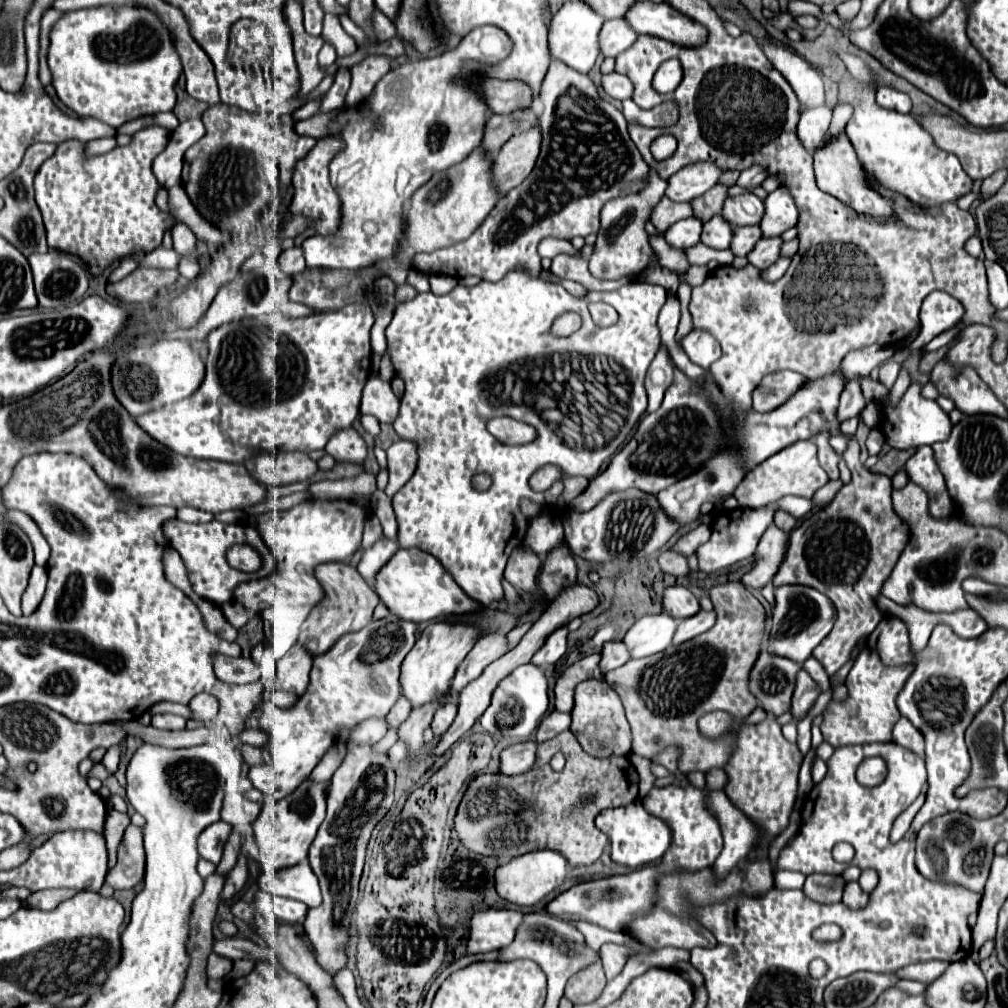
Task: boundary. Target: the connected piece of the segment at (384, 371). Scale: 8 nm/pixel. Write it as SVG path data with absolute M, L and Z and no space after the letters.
M385 353L385 357L383 357L383 361L381 361L381 369L379 369L379 377L383 379L383 381L393 381L393 377L395 377L395 371L393 371L393 365L391 365L391 361L389 361L389 353Z

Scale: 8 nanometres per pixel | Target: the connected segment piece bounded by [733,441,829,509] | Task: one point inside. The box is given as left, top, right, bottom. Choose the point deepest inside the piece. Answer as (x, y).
(794, 471)

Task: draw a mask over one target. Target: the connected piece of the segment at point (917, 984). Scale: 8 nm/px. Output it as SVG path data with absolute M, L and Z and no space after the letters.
M903 979L897 983L899 989L905 989L907 993L913 993L913 995L919 995L919 993L925 993L927 991L927 985L921 983L921 981L909 981L909 979Z

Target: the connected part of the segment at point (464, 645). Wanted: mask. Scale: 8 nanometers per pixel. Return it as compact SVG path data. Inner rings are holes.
M431 623L421 633L415 647L409 651L409 655L401 665L401 693L409 699L413 709L433 701L443 701L447 697L455 669L473 649L475 641L477 641L477 629L465 625Z

